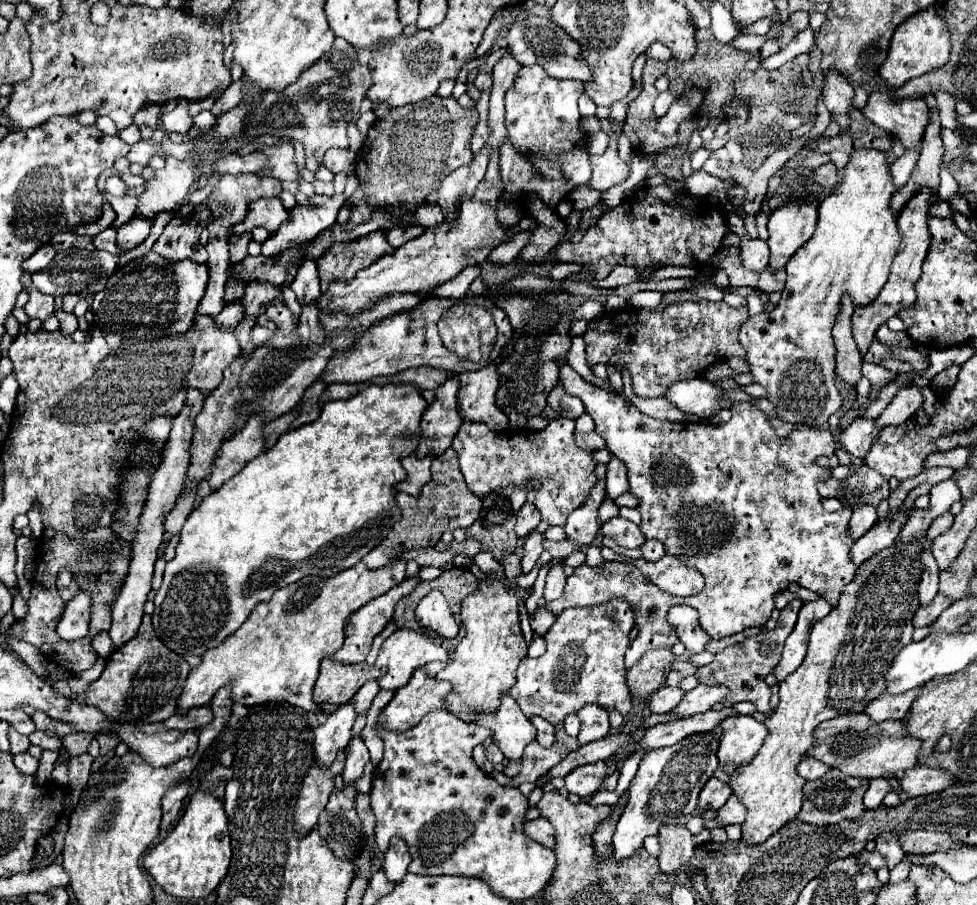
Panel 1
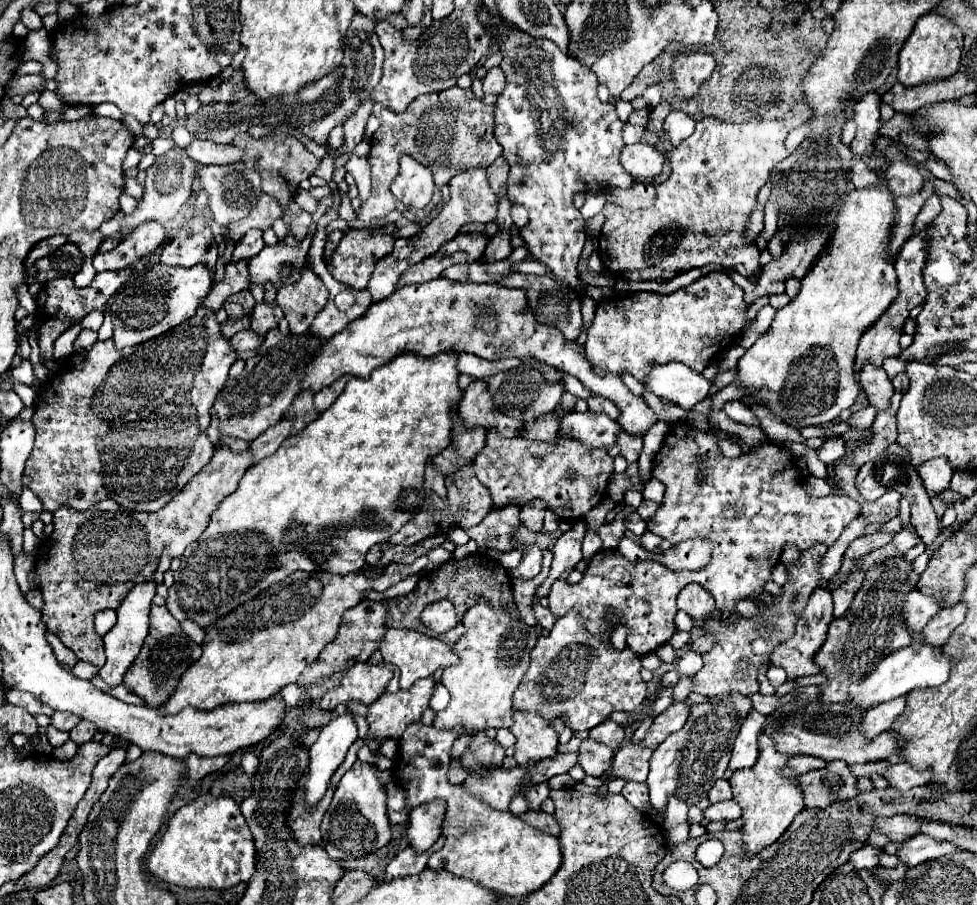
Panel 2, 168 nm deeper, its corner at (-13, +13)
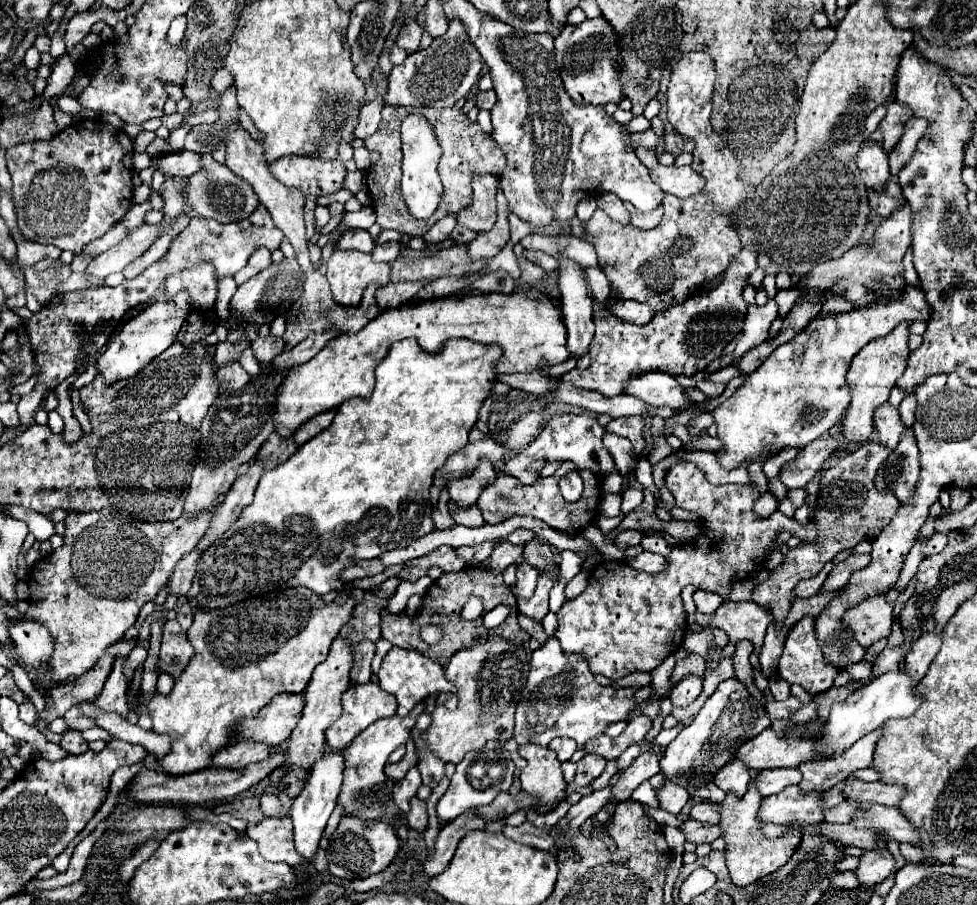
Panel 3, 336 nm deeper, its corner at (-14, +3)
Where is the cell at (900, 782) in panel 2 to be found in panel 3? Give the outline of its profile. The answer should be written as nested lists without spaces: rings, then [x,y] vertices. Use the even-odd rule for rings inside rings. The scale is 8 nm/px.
[[[848,778],[844,788],[846,798],[858,800],[860,804],[882,804],[882,806],[898,806],[904,796],[904,786],[900,784],[884,784],[884,782],[860,782]]]

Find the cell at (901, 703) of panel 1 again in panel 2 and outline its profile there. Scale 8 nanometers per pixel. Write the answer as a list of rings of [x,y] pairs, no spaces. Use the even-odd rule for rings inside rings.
[[[897,698],[893,702],[885,702],[881,706],[875,706],[873,710],[867,710],[863,714],[859,730],[865,734],[867,740],[873,740],[877,734],[889,730],[889,726],[903,712],[903,708],[905,708],[905,698]]]

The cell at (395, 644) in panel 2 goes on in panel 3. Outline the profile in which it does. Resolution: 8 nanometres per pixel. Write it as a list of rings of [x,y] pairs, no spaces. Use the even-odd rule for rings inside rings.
[[[396,646],[384,656],[380,672],[378,672],[378,680],[380,680],[382,690],[396,696],[398,716],[406,716],[414,708],[414,704],[428,698],[430,694],[454,690],[454,684],[450,684],[450,680],[446,680],[444,668],[438,662],[430,660],[428,656],[420,654],[418,650],[404,650],[404,648],[396,648]]]

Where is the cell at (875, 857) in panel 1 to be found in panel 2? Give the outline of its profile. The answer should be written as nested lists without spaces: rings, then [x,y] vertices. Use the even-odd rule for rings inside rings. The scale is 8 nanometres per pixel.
[[[863,846],[857,852],[851,854],[849,862],[857,868],[857,870],[873,870],[879,860],[877,860],[877,848],[875,846]]]

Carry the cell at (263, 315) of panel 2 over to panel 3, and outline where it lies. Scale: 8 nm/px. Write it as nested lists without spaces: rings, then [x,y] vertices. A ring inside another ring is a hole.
[[[258,336],[252,342],[252,352],[258,358],[260,364],[272,362],[280,352],[284,350],[284,340],[282,338],[272,338],[272,336]]]

